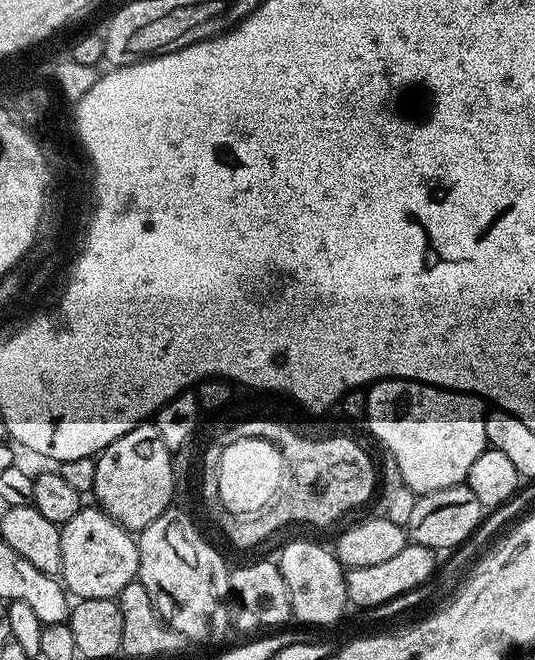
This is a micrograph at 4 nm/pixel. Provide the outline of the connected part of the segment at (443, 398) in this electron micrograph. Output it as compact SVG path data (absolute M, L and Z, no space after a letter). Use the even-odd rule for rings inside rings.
M389 378L378 380L367 389L367 413L368 428L380 439L381 449L385 453L389 450L404 450L398 452L404 464L399 472L404 479L404 485L417 494L433 492L434 490L446 490L446 486L454 486L467 481L470 474L470 466L489 447L486 438L486 408L475 395L466 392L453 392L444 386L435 384L422 384L419 380L398 380ZM398 398L408 398L410 404L402 406Z

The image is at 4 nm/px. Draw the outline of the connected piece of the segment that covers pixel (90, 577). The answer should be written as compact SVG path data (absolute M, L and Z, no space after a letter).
M82 506L70 522L60 525L62 538L62 583L73 597L119 597L120 591L137 579L140 571L140 546L137 537L120 521L98 506Z

